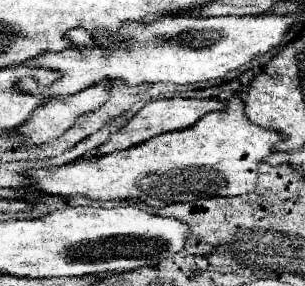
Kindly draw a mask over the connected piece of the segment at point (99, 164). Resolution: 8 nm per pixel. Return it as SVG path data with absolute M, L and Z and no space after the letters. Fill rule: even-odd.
M233 94L225 100L225 110L209 112L199 122L185 130L165 132L159 134L139 146L133 146L129 150L111 152L101 158L77 158L65 166L49 168L49 170L31 170L29 176L33 178L33 188L49 194L59 196L73 196L81 194L91 200L129 200L137 198L145 202L147 206L161 208L175 202L189 202L189 200L201 200L209 196L241 196L255 190L259 164L265 162L269 154L273 154L273 146L285 140L285 134L275 130L265 130L261 126L255 126L245 116L245 102L239 94Z

